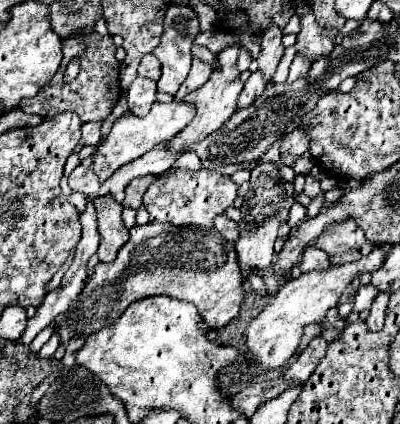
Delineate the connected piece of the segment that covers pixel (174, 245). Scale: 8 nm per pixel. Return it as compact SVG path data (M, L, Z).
M170 223L134 225L130 229L130 239L118 257L112 263L96 265L94 275L86 281L78 299L66 313L54 319L52 327L58 331L60 343L68 345L74 337L88 337L90 333L108 327L130 303L152 295L166 295L194 303L210 329L228 325L238 315L244 299L242 273L234 245L214 229L178 227Z

